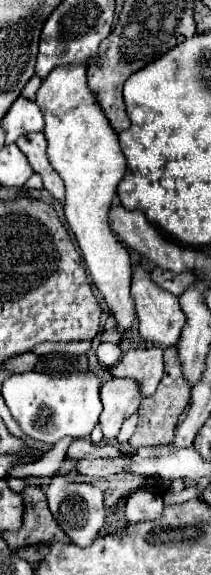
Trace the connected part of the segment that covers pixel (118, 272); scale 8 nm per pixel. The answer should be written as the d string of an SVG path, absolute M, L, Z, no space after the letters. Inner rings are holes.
M62 65L52 69L52 73L42 81L36 103L40 111L44 113L44 135L48 141L46 153L48 161L56 169L56 173L62 177L66 185L66 201L64 201L64 217L78 241L78 247L82 251L82 257L86 261L86 267L92 275L94 285L104 295L106 305L114 311L116 325L120 331L126 331L134 323L134 301L130 297L130 277L132 277L132 263L126 247L116 239L108 225L108 211L112 207L112 201L116 197L116 187L122 181L126 173L126 159L118 145L118 135L112 133L112 127L98 107L94 95L90 93L86 85L86 65Z

